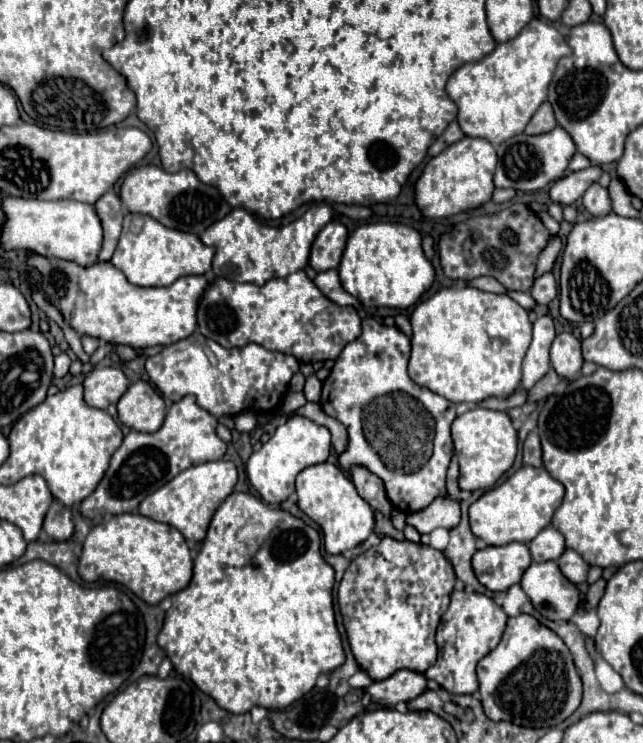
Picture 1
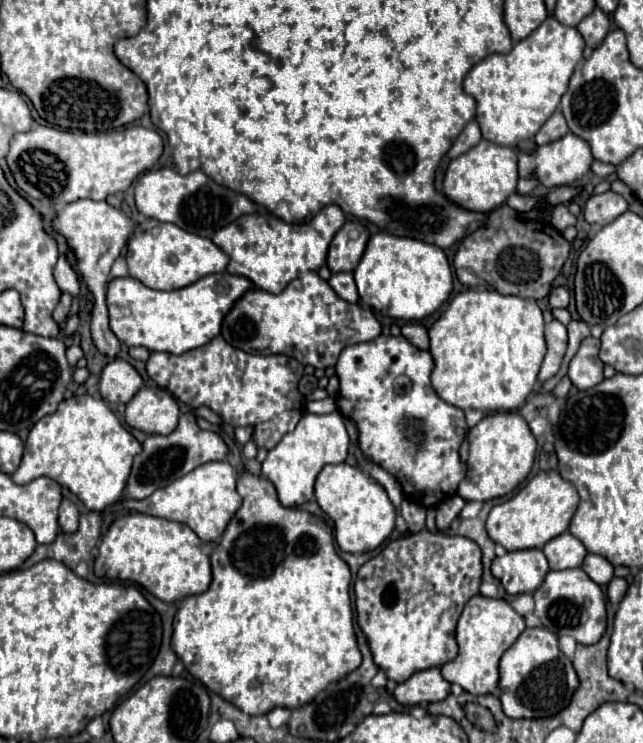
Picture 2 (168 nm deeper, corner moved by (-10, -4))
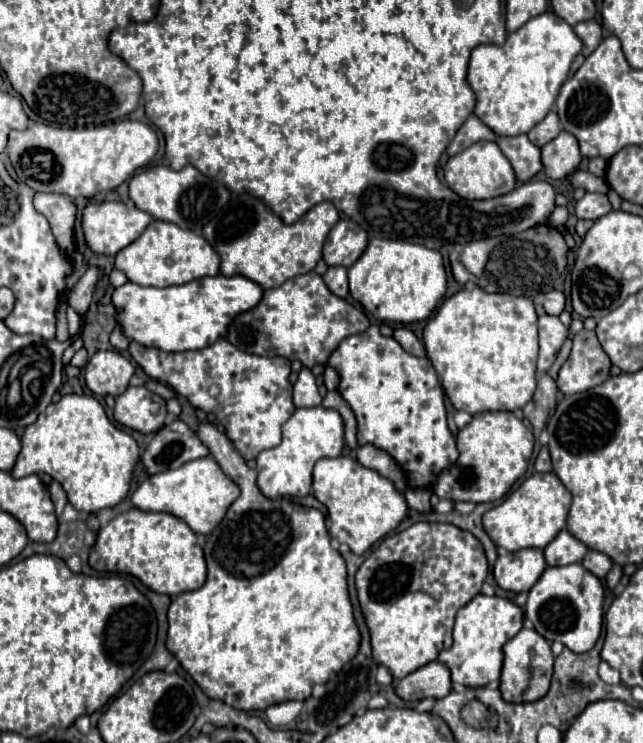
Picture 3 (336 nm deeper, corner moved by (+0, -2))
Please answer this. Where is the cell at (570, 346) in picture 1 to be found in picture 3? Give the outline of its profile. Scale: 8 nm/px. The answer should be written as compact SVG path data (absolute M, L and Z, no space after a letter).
M582 330L574 336L568 360L562 364L556 384L562 394L590 390L610 376L610 358L602 350L594 330Z

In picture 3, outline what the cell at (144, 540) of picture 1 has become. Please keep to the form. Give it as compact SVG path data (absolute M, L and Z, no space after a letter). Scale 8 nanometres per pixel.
M130 508L100 528L90 552L90 566L98 572L120 572L136 576L158 594L182 594L198 590L206 582L206 562L192 528L166 512L144 512Z

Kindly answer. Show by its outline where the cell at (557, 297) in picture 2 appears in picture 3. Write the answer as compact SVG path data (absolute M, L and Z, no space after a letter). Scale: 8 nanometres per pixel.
M552 290L552 292L546 292L544 294L544 310L552 316L558 316L566 306L566 298L560 290Z

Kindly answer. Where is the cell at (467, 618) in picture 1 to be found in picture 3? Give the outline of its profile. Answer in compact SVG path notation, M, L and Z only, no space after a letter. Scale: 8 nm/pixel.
M478 594L466 606L462 606L456 614L454 644L452 648L442 650L438 656L438 660L450 668L452 682L478 688L498 680L504 660L502 646L522 630L522 620L522 610L512 600L500 596Z

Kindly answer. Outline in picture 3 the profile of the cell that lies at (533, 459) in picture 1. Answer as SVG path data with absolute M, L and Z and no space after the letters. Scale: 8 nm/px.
M542 446L540 454L538 454L538 458L536 458L534 468L536 468L538 472L552 472L552 462L550 462L550 454L548 454L548 448L546 448L546 446Z

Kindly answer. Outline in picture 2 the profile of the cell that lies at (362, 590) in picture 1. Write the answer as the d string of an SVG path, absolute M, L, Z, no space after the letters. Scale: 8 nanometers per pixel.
M428 530L388 542L378 556L370 558L360 568L354 584L358 626L368 640L374 664L388 676L388 680L404 682L414 672L440 668L446 662L454 660L454 656L458 654L458 646L454 640L456 620L466 600L478 594L480 576L482 554L472 540L466 540L462 536L446 536L442 532L430 534Z

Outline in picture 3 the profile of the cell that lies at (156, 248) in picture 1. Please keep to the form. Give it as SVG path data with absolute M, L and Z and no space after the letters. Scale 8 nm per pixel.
M154 220L144 234L130 246L116 254L116 268L128 276L130 282L140 286L178 286L204 276L216 276L220 266L220 256L208 246L208 242L194 234L192 230L182 230L172 222Z

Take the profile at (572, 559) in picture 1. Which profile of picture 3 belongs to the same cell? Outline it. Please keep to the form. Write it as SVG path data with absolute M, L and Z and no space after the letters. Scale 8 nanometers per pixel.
M588 550L588 554L582 560L582 566L586 570L590 570L592 574L596 574L598 578L606 578L606 574L612 568L612 560L606 554L598 552L598 550Z

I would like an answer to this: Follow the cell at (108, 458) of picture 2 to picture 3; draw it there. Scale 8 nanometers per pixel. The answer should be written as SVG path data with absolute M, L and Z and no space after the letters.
M68 394L68 396L62 396L60 402L50 404L44 410L44 414L40 414L38 420L24 430L22 452L18 454L12 476L22 478L22 476L30 476L30 474L50 474L54 480L58 480L64 486L64 490L68 494L68 502L78 512L92 514L102 508L112 508L126 498L138 458L140 458L140 450L138 450L136 440L130 434L126 434L124 430L116 428L108 420L102 404L94 396Z

